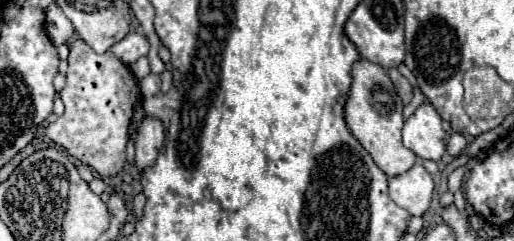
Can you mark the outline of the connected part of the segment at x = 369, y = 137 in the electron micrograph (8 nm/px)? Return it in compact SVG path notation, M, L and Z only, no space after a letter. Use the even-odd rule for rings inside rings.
M359 60L353 66L353 84L349 90L349 98L345 104L345 120L351 130L351 134L361 142L361 146L371 154L373 162L389 176L399 176L407 172L415 162L417 156L413 150L405 148L401 142L401 130L403 130L403 102L397 96L387 70L381 66L375 66L373 62Z

